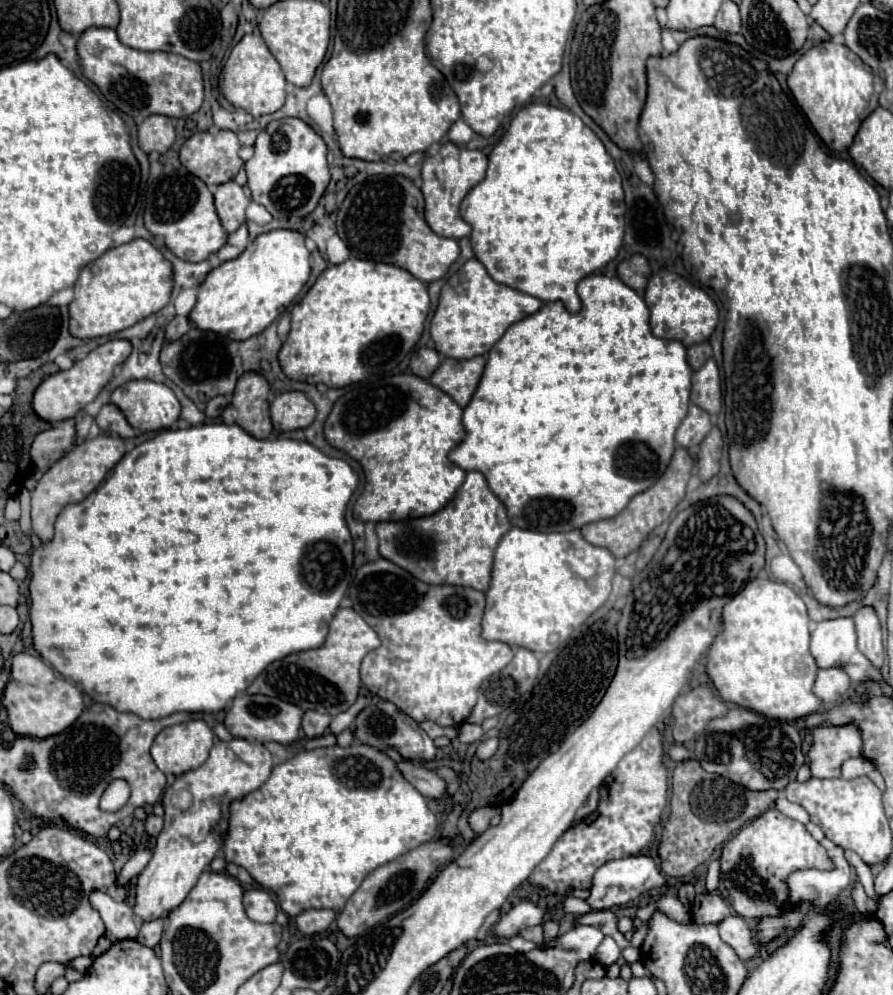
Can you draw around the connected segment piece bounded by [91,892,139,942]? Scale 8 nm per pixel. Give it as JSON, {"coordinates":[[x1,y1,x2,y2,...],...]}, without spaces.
{"coordinates":[[103,892,91,894,91,904,95,910,99,910,107,932,105,936,113,942,121,942,125,938,135,938,139,932,139,922,133,914,133,910,125,902,115,902]]}

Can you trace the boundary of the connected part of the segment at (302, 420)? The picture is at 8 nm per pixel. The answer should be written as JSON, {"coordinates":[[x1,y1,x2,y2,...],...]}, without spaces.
{"coordinates":[[283,392,271,402,271,420,281,432,307,428,315,420,315,406,303,392]]}

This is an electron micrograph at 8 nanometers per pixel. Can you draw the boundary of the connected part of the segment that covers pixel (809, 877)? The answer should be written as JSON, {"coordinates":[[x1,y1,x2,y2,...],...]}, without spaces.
{"coordinates":[[827,844,829,856,833,858,835,870,797,870,789,876,787,884,791,890,791,902,829,906,831,900,849,886,851,882,851,866,843,856,843,848,837,844]]}

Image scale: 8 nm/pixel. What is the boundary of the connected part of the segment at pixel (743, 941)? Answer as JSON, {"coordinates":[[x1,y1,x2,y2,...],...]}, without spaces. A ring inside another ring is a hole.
{"coordinates":[[735,914,725,918,725,922,719,924,719,932,721,932,721,938,737,952,737,956,743,962,747,962,759,954,759,946,753,938,753,930,745,922,745,918,735,916]]}

